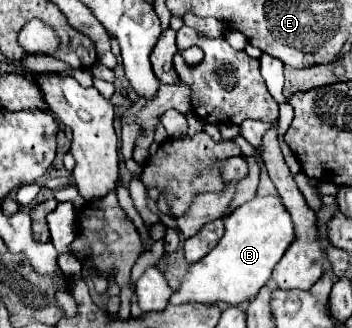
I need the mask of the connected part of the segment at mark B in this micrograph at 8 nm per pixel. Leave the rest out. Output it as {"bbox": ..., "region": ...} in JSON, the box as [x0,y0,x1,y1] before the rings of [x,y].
{"bbox":[171,197,295,305],"region":[[[255,197],[237,207],[225,217],[225,235],[219,245],[201,261],[193,263],[185,273],[171,303],[205,303],[205,305],[239,305],[253,299],[271,277],[273,267],[281,261],[287,247],[293,243],[295,231],[291,217],[281,203],[281,197]]]}

